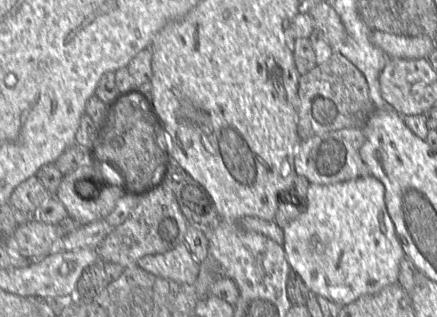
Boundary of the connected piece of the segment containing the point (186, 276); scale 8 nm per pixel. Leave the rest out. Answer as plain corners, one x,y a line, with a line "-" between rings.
185,243
162,254
144,256
137,265
156,276
189,285
195,284
200,271
200,263

